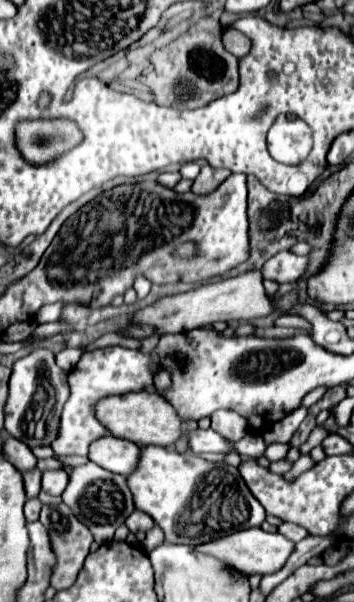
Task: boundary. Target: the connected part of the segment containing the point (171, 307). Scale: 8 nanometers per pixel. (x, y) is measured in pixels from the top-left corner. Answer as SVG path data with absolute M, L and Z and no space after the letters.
M249 270L233 278L223 278L219 282L209 282L203 284L195 290L189 290L185 294L175 294L167 296L153 306L147 306L139 310L133 318L133 322L141 324L153 324L157 328L157 334L167 334L167 332L187 332L193 328L201 326L211 326L213 322L229 322L229 320L241 320L241 322L251 322L255 318L263 318L275 312L273 300L265 294L263 288L263 274L261 270Z

